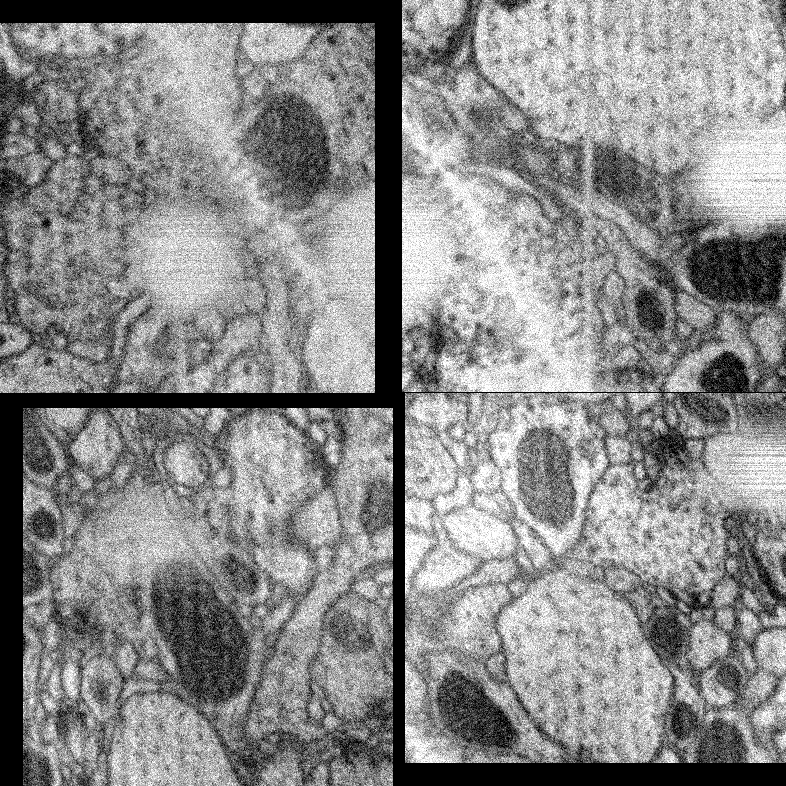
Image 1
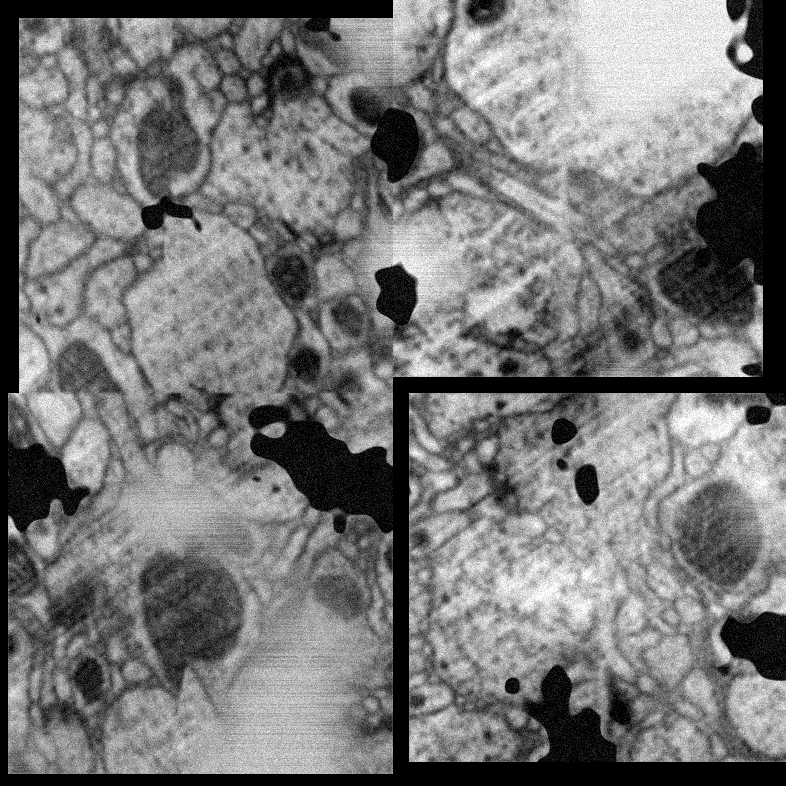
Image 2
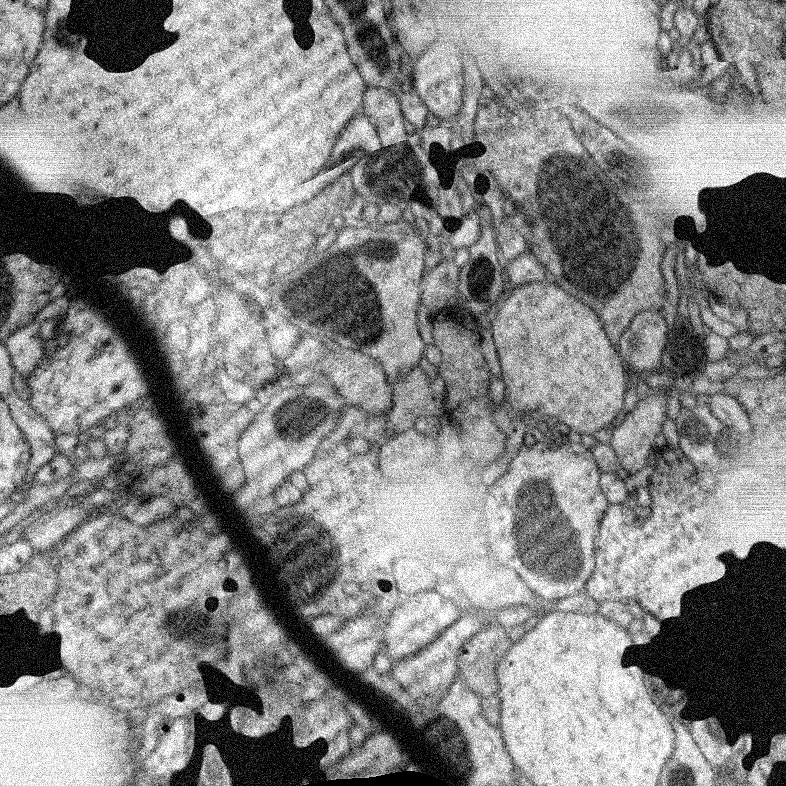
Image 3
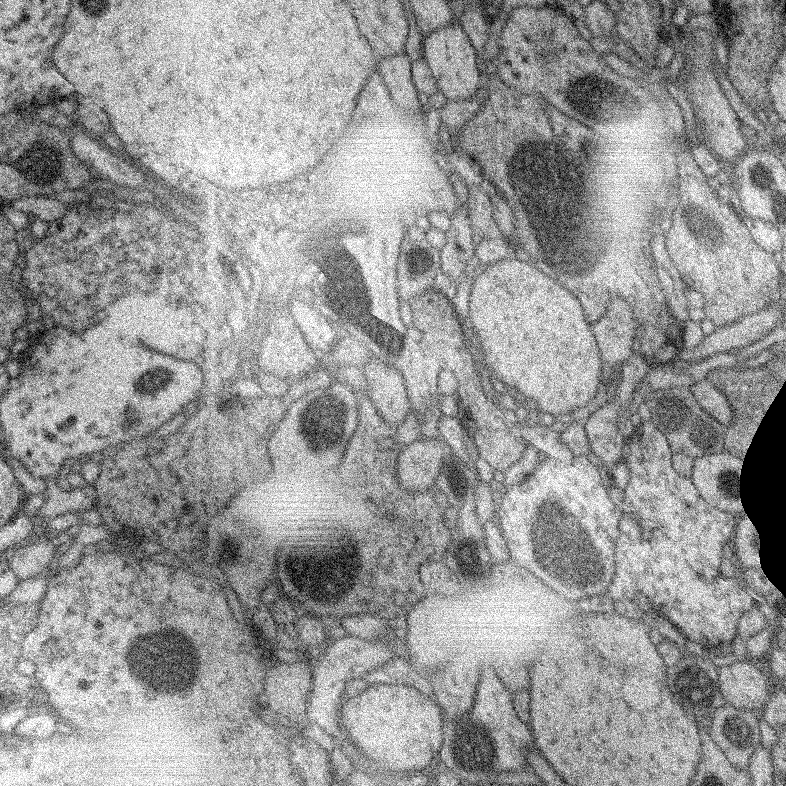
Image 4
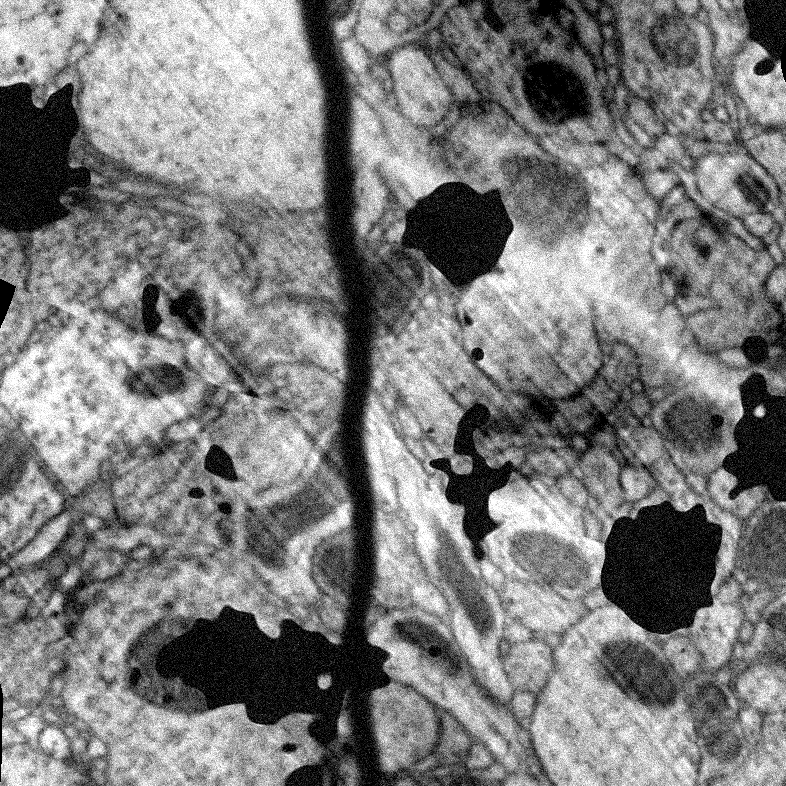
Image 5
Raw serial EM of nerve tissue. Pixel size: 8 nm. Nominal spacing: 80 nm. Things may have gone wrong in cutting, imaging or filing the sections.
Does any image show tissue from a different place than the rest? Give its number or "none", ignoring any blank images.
none

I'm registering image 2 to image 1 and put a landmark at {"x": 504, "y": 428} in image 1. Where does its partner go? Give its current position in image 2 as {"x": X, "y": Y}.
{"x": 124, "y": 104}

